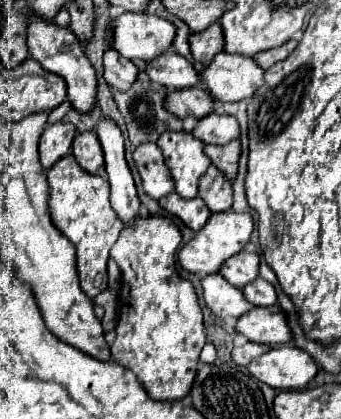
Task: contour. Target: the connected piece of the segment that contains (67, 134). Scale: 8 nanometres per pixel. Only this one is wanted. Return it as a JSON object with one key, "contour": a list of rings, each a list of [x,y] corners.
{"contour":[[[56,123],[44,129],[42,137],[40,137],[40,163],[44,167],[44,171],[48,171],[58,159],[62,159],[72,145],[72,139],[76,135],[74,125],[68,123]]]}

